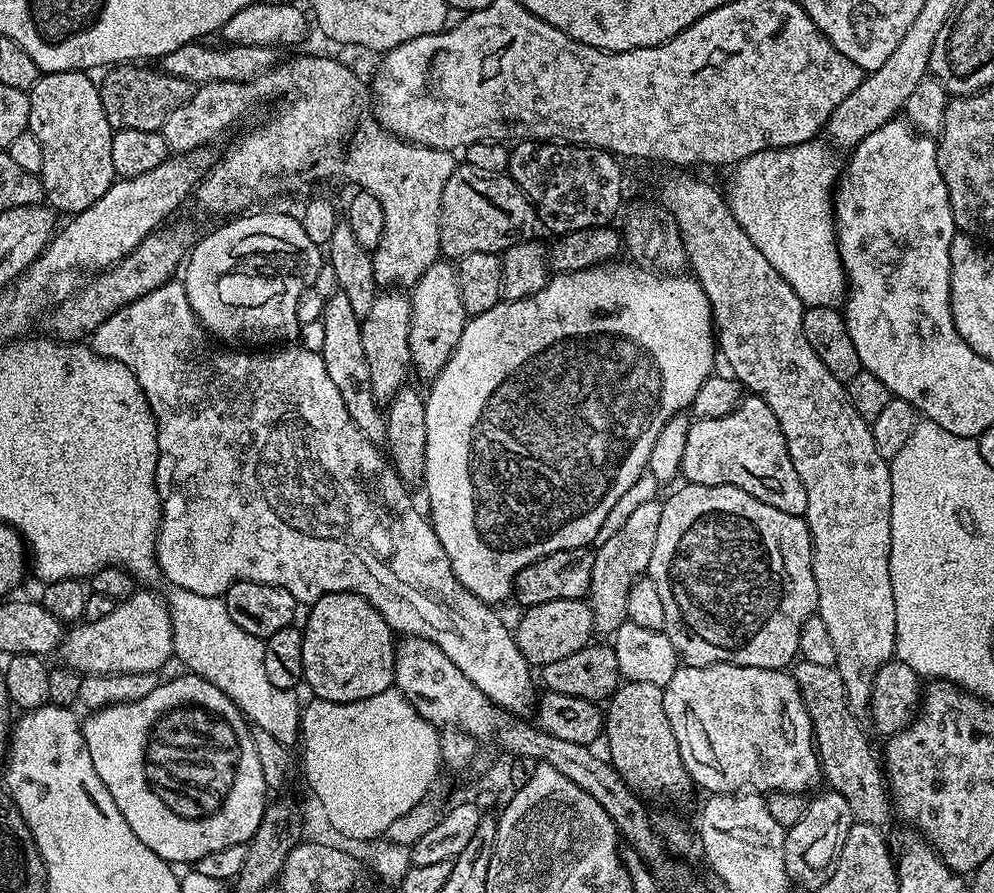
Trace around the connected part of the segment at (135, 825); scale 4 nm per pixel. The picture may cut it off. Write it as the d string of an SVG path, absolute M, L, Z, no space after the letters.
M183 674L184 676L176 676L173 680L165 679L154 690L150 690L150 694L146 694L146 698L138 698L131 700L125 704L111 704L108 708L101 708L93 711L89 720L83 721L82 727L84 730L84 737L86 738L86 746L90 750L90 762L94 762L94 770L98 770L98 778L102 778L102 786L106 786L106 790L110 790L110 798L114 798L114 806L118 806L118 810L122 810L122 818L126 818L126 822L130 822L130 830L134 830L134 834L138 834L138 838L142 838L142 842L146 842L146 846L150 846L150 850L154 850L154 854L158 854L158 858L167 860L173 866L181 866L180 864L188 864L184 866L192 866L195 860L204 860L207 856L212 856L215 852L224 852L227 848L236 848L247 845L251 840L253 834L258 830L258 826L264 817L264 809L266 807L266 789L264 786L264 779L262 778L262 766L258 763L258 750L254 750L254 742L252 741L252 733L250 731L249 721L246 719L243 712L236 707L234 701L227 696L222 690L218 690L218 686L214 686L209 680L204 680L200 676L193 676L191 674Z

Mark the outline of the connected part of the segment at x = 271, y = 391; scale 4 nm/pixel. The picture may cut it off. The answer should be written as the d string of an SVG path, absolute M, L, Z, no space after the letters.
M176 278L167 280L162 286L150 290L150 294L110 314L110 318L106 318L106 322L102 322L102 326L98 326L98 330L90 337L90 347L96 353L122 362L131 370L134 378L138 378L138 386L142 386L146 402L156 419L156 437L160 451L156 467L156 489L160 495L156 564L160 568L160 576L168 579L172 588L185 588L203 596L223 597L230 586L243 580L273 584L282 590L290 590L300 606L311 606L318 598L331 592L353 592L366 598L373 608L377 608L393 633L421 636L434 642L434 646L438 646L438 650L442 650L442 654L446 654L446 658L450 658L450 662L454 662L454 666L458 666L458 670L462 670L462 674L466 674L466 678L470 678L470 682L474 682L474 686L478 686L478 690L482 690L486 698L490 698L505 712L519 714L528 707L531 709L534 695L532 696L532 676L528 673L530 665L516 645L513 629L504 625L503 618L496 613L499 611L493 605L482 603L474 594L470 594L470 590L466 590L466 586L462 586L462 582L458 582L450 566L450 558L446 558L446 550L442 550L429 517L421 509L421 513L416 509L411 494L404 489L407 488L405 481L392 469L387 455L377 445L370 443L362 430L354 426L350 414L346 414L346 406L338 389L334 387L330 374L326 374L326 362L320 357L320 353L301 346L272 352L233 350L228 346L211 348L208 343L210 337L194 314L183 283Z

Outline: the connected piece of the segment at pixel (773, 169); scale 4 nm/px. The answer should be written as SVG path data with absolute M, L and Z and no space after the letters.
M820 142L793 148L767 148L735 165L736 185L726 199L738 226L762 250L766 262L790 282L790 290L807 307L839 305L846 296L846 277L836 245L834 189L838 168L833 149Z

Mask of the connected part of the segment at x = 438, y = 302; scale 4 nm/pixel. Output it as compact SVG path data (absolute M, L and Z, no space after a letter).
M447 259L435 260L426 270L426 274L422 274L422 278L418 278L418 282L410 288L410 354L415 375L417 372L425 382L435 380L442 366L446 366L450 354L458 346L458 338L462 338L465 324L470 319L462 306L456 269L457 265Z

